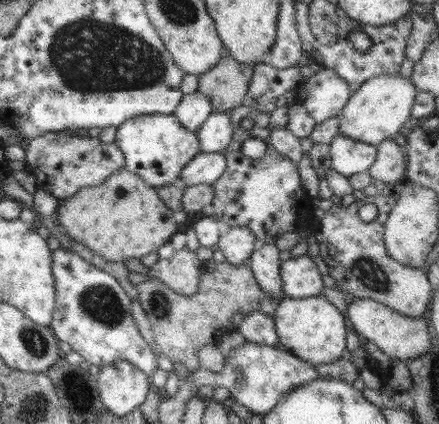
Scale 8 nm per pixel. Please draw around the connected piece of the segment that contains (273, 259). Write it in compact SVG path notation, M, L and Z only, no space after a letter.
M274 243L259 244L248 260L248 265L252 269L258 285L270 297L282 295L281 262L280 249Z

